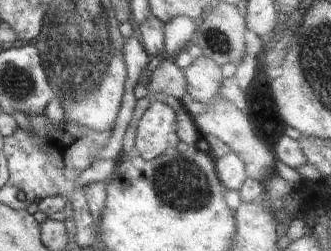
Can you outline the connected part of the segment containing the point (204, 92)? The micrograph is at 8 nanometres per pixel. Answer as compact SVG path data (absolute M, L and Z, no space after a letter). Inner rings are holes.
M204 56L195 57L193 63L182 71L185 73L188 95L198 102L207 102L224 83L219 65Z

